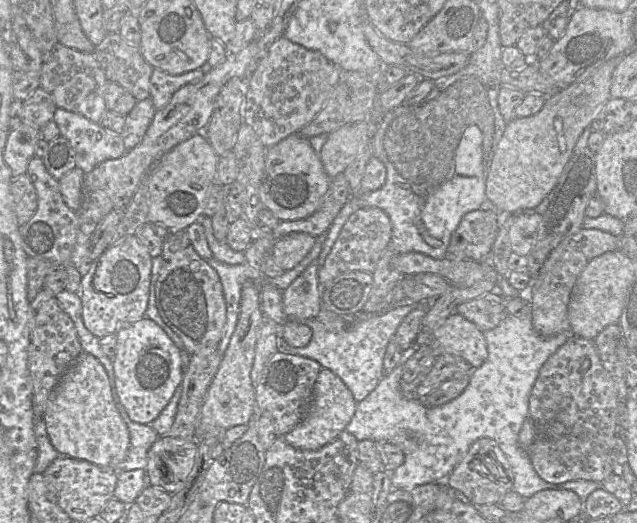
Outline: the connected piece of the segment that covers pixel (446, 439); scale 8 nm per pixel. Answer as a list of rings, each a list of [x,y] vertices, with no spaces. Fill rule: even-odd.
[[[531,312],[529,316],[515,317],[506,315],[491,330],[484,332],[488,356],[485,362],[475,368],[465,390],[455,399],[437,407],[427,407],[418,400],[407,399],[401,393],[401,377],[404,361],[398,364],[390,374],[384,375],[377,387],[362,401],[357,403],[355,413],[345,428],[358,441],[371,440],[385,442],[399,447],[404,453],[404,461],[390,473],[393,489],[413,489],[429,483],[444,483],[457,464],[464,458],[470,446],[477,440],[494,440],[508,458],[514,475],[512,491],[529,498],[543,490],[569,490],[575,492],[584,501],[601,483],[576,480],[562,484],[551,484],[539,477],[531,461],[518,442],[519,433],[529,414],[529,397],[539,371],[548,358],[553,355],[572,336],[571,331],[543,337],[533,327]]]

